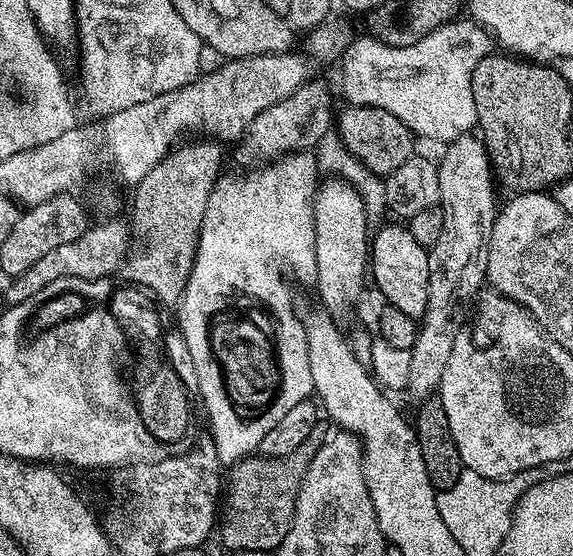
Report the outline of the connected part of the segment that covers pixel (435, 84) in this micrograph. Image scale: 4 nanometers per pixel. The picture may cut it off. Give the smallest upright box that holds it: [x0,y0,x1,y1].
[339,19,493,143]

